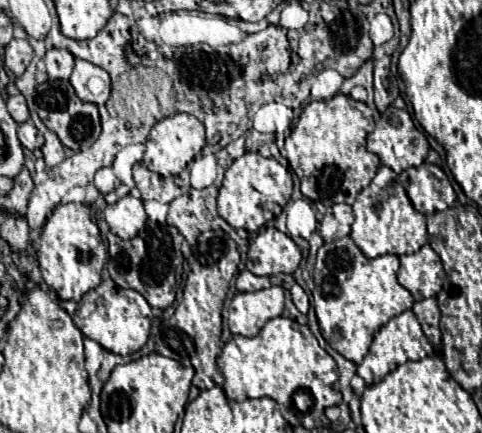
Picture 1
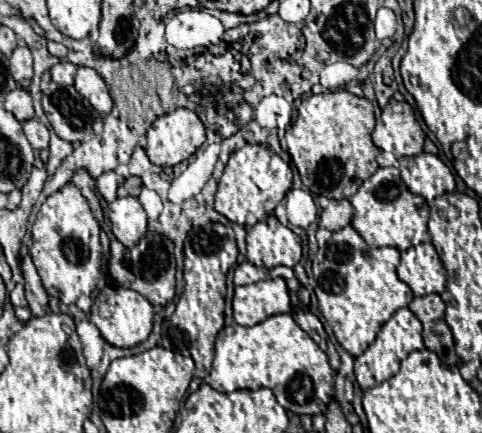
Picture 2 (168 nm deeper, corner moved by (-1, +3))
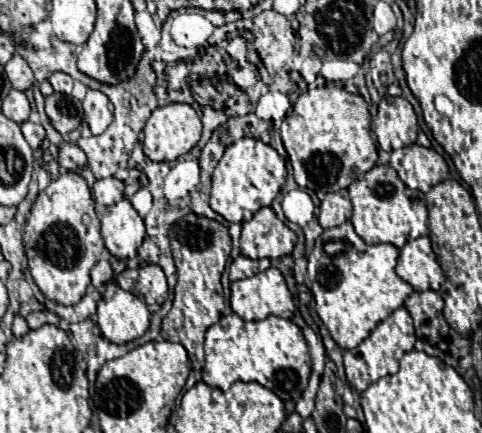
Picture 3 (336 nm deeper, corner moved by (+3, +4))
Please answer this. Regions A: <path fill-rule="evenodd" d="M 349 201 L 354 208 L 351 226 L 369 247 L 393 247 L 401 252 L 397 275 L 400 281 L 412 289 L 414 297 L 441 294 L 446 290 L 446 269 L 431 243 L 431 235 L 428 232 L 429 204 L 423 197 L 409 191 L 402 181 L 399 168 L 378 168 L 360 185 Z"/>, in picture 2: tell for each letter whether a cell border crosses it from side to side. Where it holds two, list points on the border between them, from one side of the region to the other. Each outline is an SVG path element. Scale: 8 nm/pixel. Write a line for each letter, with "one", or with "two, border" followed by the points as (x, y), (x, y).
A: two, border (430, 242), (425, 241), (411, 245), (401, 252)

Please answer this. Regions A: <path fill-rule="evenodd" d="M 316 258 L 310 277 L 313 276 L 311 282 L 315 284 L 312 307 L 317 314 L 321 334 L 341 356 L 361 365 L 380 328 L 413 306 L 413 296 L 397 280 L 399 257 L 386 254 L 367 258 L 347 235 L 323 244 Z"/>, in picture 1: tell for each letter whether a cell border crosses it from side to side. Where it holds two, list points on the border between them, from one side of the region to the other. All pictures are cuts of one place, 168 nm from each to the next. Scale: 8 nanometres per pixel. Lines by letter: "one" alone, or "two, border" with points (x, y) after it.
A: one

